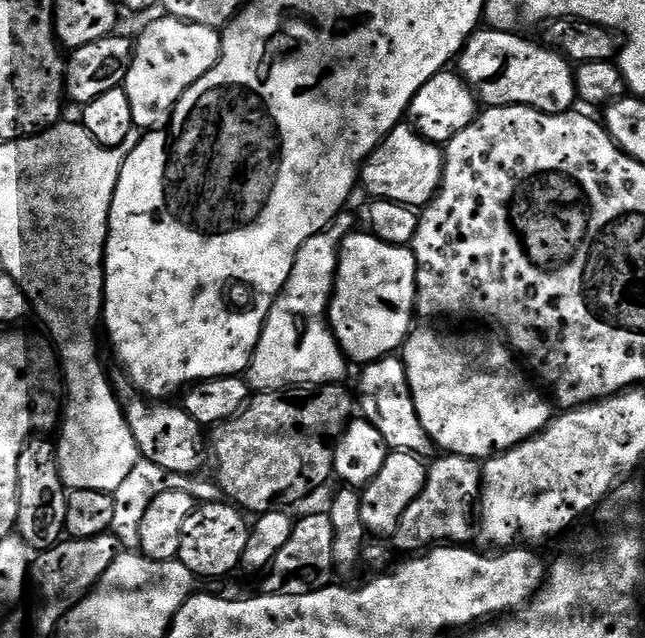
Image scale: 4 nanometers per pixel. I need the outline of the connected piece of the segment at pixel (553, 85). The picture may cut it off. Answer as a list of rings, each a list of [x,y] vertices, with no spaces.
[[[490,27],[477,31],[458,57],[459,75],[468,81],[485,105],[493,108],[521,104],[543,112],[569,111],[578,100],[578,76],[573,61],[543,43],[535,44],[514,33]]]

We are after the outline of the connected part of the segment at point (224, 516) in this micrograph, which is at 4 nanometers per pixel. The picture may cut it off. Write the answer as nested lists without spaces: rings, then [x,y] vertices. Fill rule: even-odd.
[[[201,503],[186,518],[186,526],[182,526],[178,558],[197,578],[228,576],[235,568],[241,567],[250,531],[250,520],[235,504],[223,503]]]

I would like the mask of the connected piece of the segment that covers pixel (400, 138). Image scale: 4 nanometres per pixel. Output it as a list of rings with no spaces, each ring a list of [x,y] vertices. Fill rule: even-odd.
[[[401,122],[395,130],[380,144],[379,148],[368,156],[360,170],[359,183],[369,192],[369,197],[381,200],[393,200],[399,204],[408,204],[410,207],[420,210],[425,204],[431,204],[436,193],[440,191],[440,184],[444,181],[444,148],[431,140],[424,139],[411,123]]]

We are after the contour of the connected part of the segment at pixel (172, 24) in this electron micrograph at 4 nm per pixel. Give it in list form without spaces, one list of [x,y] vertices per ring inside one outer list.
[[[167,14],[161,15],[161,17],[161,20],[146,25],[141,30],[140,37],[135,37],[130,70],[124,79],[123,90],[126,98],[130,98],[132,122],[141,130],[163,129],[172,119],[172,109],[180,101],[182,94],[186,94],[186,90],[190,90],[190,86],[194,86],[194,82],[198,82],[198,78],[202,78],[208,73],[220,57],[222,36],[217,29],[201,24],[191,24]]]

